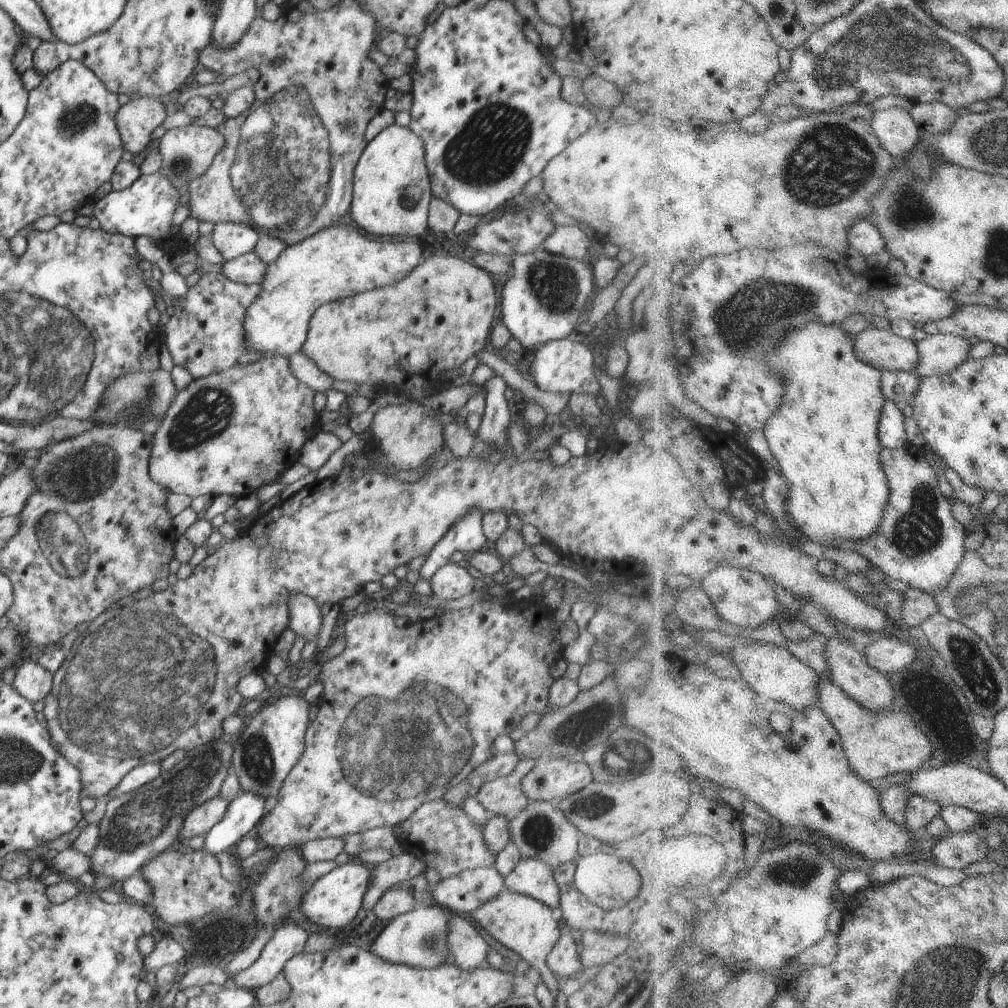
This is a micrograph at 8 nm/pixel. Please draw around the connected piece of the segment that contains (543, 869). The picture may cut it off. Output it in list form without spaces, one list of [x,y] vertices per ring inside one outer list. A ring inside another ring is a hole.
[[[521,858],[504,877],[505,888],[513,893],[530,895],[557,912],[559,888],[552,872],[551,866],[541,858]]]

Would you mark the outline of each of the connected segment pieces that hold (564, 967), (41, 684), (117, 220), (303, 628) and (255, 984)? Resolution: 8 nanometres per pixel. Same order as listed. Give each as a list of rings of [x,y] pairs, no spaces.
[[[568,928],[562,929],[558,942],[548,954],[547,966],[558,976],[579,976],[583,964],[578,956],[578,946]]]
[[[35,658],[18,666],[13,689],[32,704],[44,700],[53,687],[53,674],[42,668]]]
[[[161,171],[151,175],[141,175],[128,188],[121,191],[112,190],[104,198],[95,203],[93,216],[98,218],[101,229],[110,234],[129,237],[150,236],[159,245],[160,240],[170,236],[180,236],[179,228],[172,227],[172,216],[177,206],[183,201],[178,189],[166,178]]]
[[[292,591],[287,598],[287,608],[289,609],[289,623],[295,634],[300,634],[309,641],[318,638],[320,626],[322,624],[322,614],[320,604],[310,595]]]
[[[296,923],[280,926],[253,965],[248,968],[240,966],[237,971],[231,972],[229,984],[251,992],[267,985],[278,973],[283,972],[286,961],[305,950],[308,937],[308,932]]]

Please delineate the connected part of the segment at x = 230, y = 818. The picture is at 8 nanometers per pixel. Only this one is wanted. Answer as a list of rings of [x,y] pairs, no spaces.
[[[241,792],[228,805],[224,818],[205,834],[205,853],[216,855],[234,848],[265,815],[270,800],[253,792]]]

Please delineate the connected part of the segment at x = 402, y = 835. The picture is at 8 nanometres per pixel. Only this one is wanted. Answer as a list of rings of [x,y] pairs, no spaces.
[[[443,796],[423,802],[412,816],[392,827],[398,842],[427,868],[434,868],[442,879],[456,876],[478,867],[492,867],[497,855],[488,847],[484,826],[475,823],[461,806],[450,805]]]

